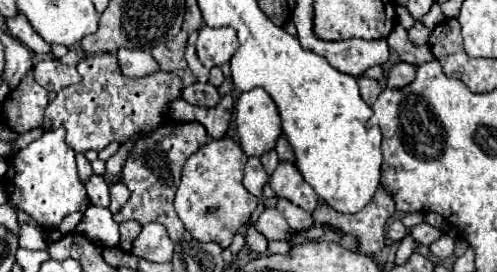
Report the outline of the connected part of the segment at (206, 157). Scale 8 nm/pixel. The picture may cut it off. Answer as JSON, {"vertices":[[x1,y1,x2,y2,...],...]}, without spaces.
{"vertices":[[230,137,210,141,188,157,182,169,182,181,176,191,174,207,184,227,196,241,216,241,222,249,228,249,236,231,248,223,252,211,258,205,258,199,242,185,246,161,248,157,240,145]]}

